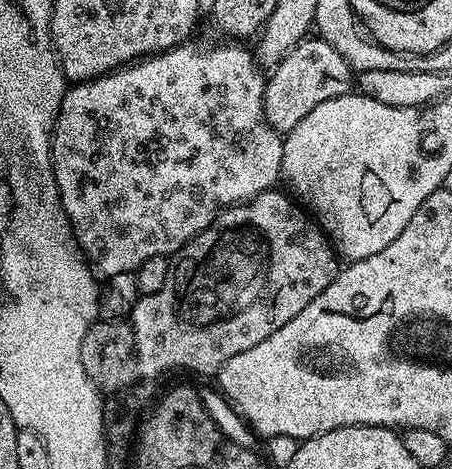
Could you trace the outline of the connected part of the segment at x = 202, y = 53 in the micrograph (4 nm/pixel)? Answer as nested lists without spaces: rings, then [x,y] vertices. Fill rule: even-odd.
[[[200,36],[192,37],[190,40],[182,42],[181,45],[163,50],[159,54],[148,54],[146,58],[140,58],[137,62],[130,62],[128,66],[121,66],[118,70],[110,70],[108,74],[102,74],[100,78],[91,78],[88,82],[76,82],[68,85],[67,91],[63,94],[59,115],[55,121],[55,130],[51,134],[51,163],[53,164],[53,172],[55,173],[57,188],[61,196],[61,204],[67,213],[67,219],[71,222],[71,230],[75,234],[75,241],[79,243],[79,248],[83,251],[83,256],[86,258],[88,266],[91,267],[91,273],[95,275],[96,279],[106,280],[113,276],[132,273],[138,270],[141,264],[145,264],[145,260],[149,260],[149,256],[161,256],[162,254],[168,256],[174,255],[189,239],[201,233],[222,210],[227,209],[229,206],[238,206],[241,202],[248,202],[251,198],[256,198],[261,192],[272,189],[272,187],[280,181],[283,173],[283,169],[281,168],[281,156],[283,155],[284,135],[278,134],[269,124],[269,120],[265,116],[263,93],[265,92],[267,83],[265,81],[264,67],[257,61],[256,55],[252,53],[252,51],[250,54],[250,52],[243,47],[246,45],[240,44],[238,41],[219,40],[223,42],[210,42],[207,38],[199,37]]]

